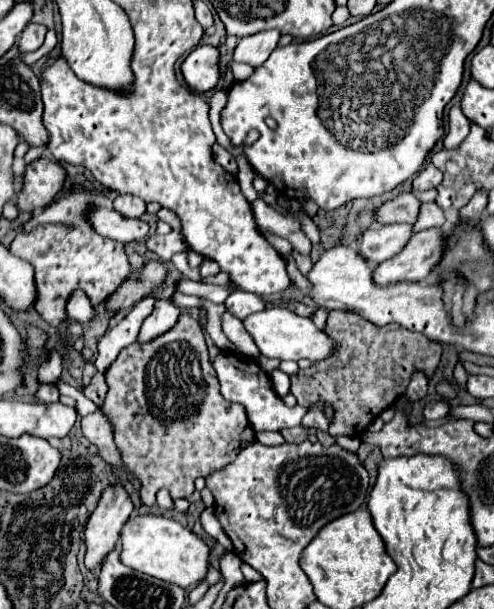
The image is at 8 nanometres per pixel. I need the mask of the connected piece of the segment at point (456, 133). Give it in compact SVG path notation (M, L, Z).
M454 105L454 107L450 109L450 113L448 113L448 133L446 133L446 137L442 139L444 147L446 147L446 149L448 149L448 147L458 147L458 145L466 139L468 131L470 131L470 121L462 115L460 107Z

